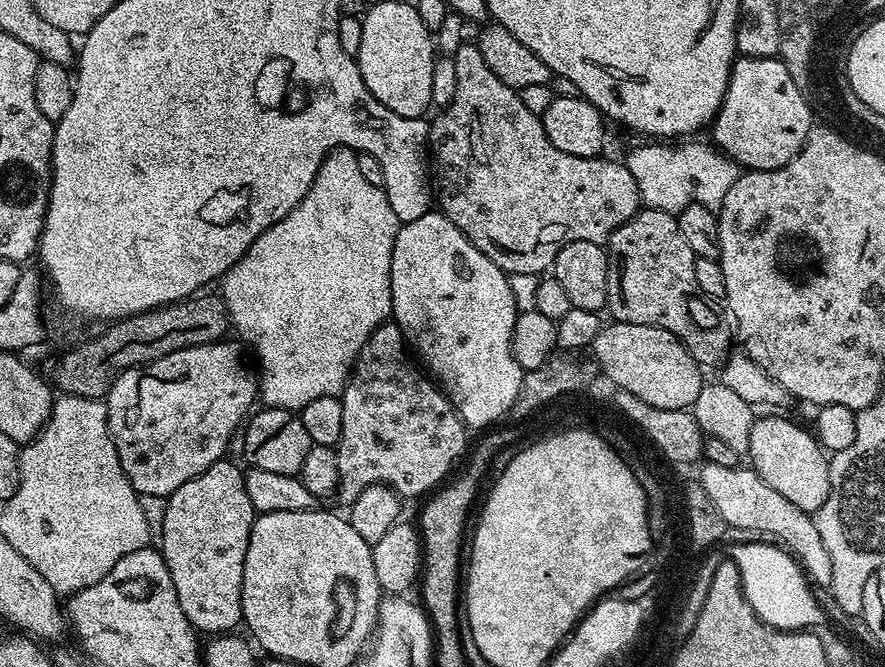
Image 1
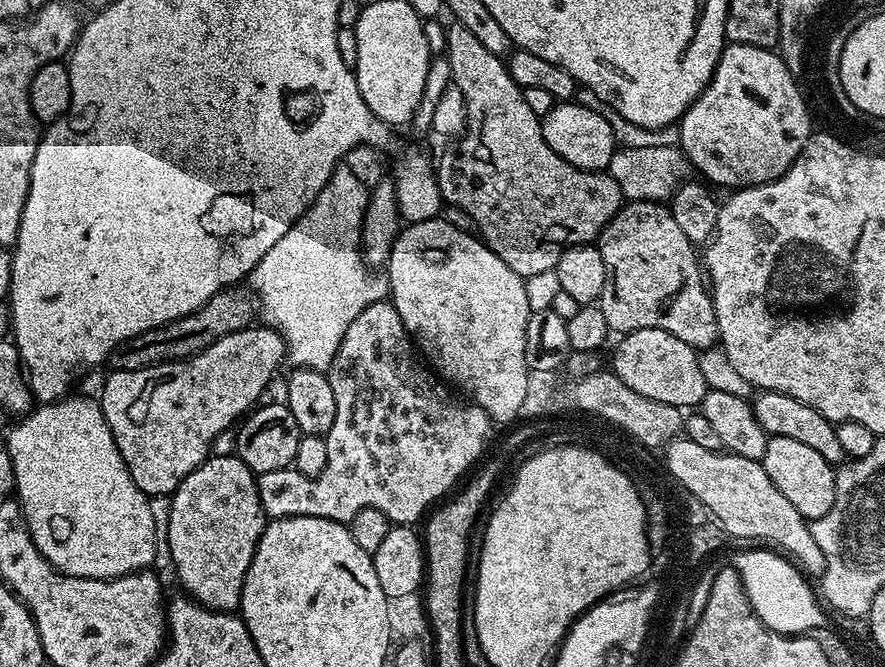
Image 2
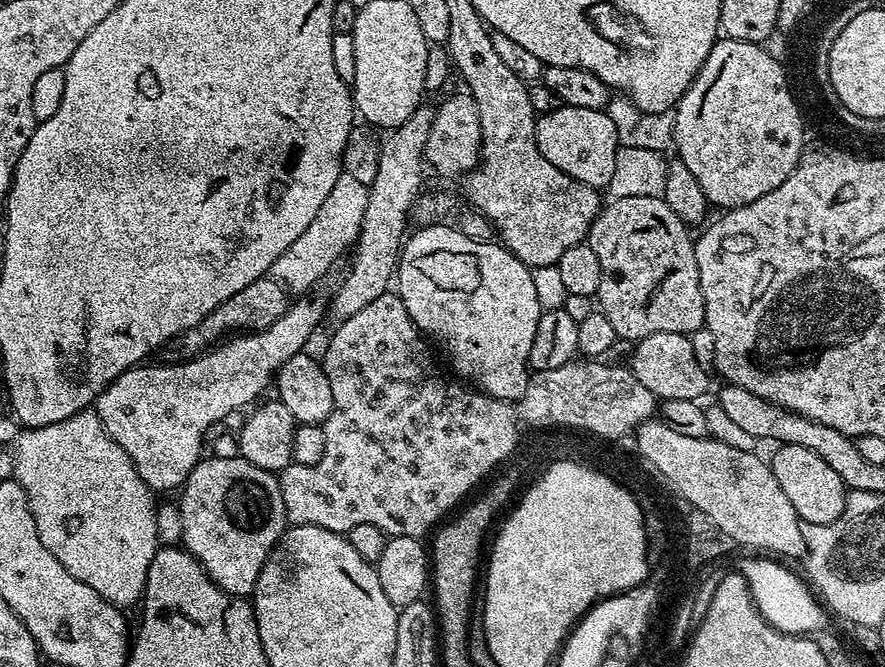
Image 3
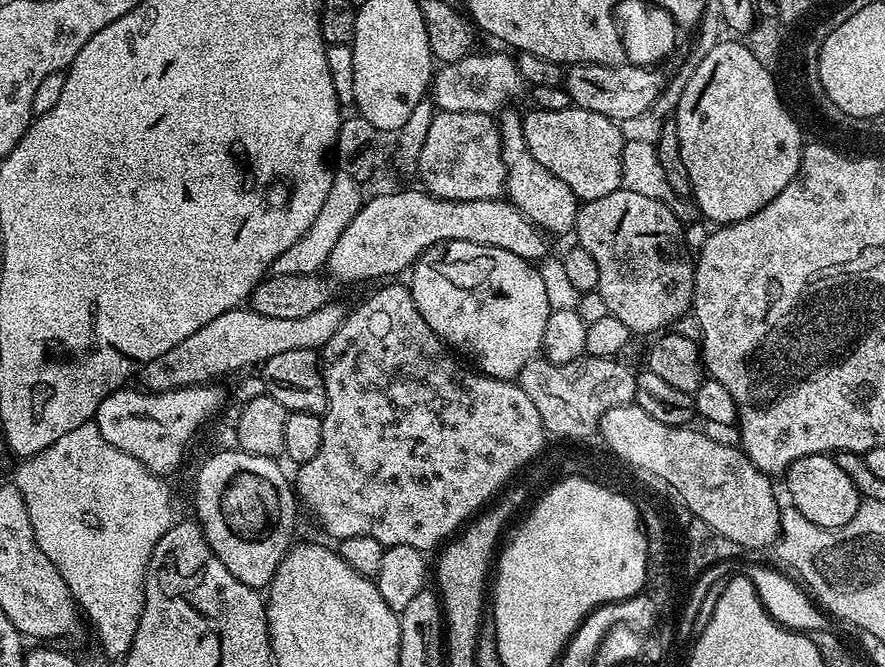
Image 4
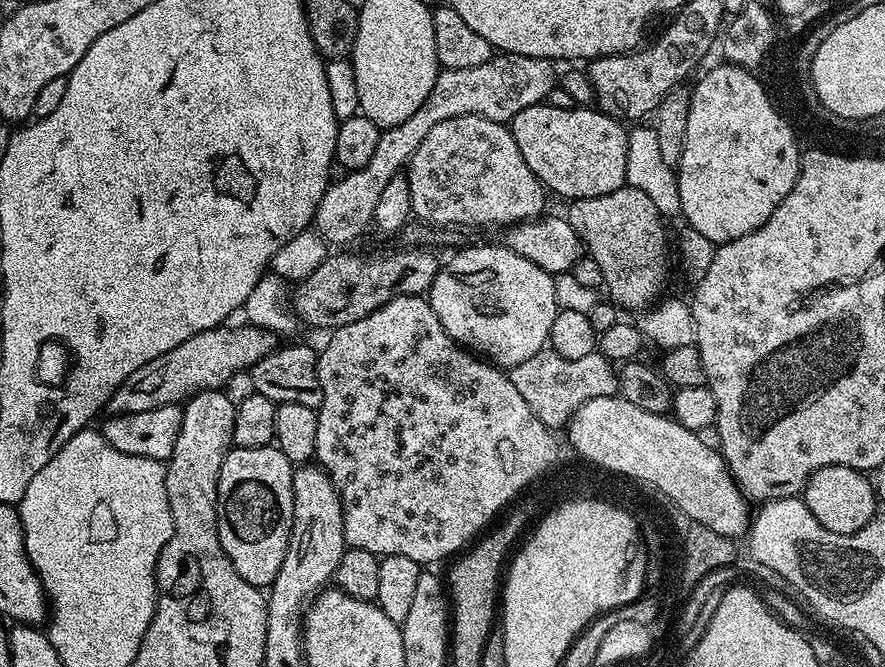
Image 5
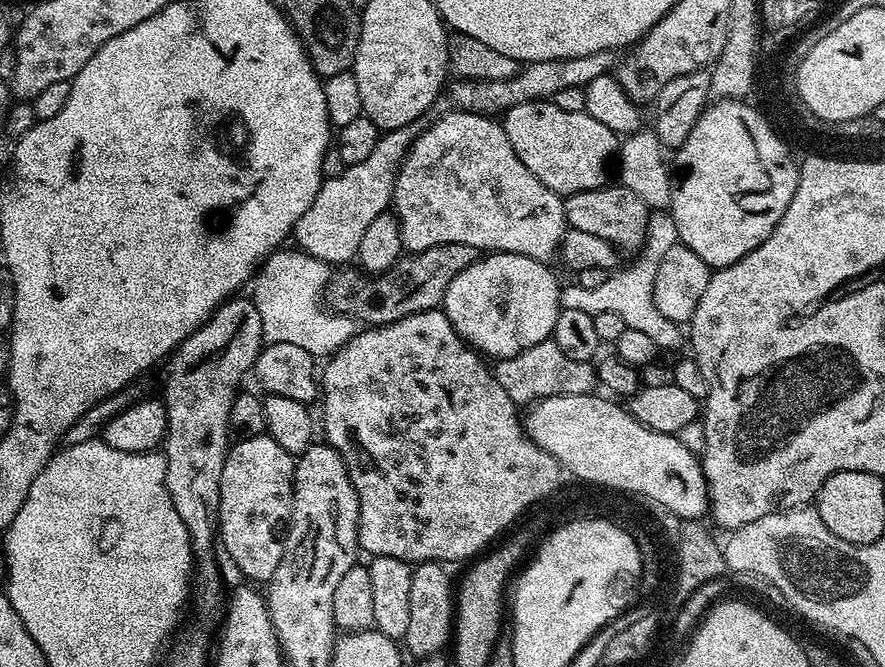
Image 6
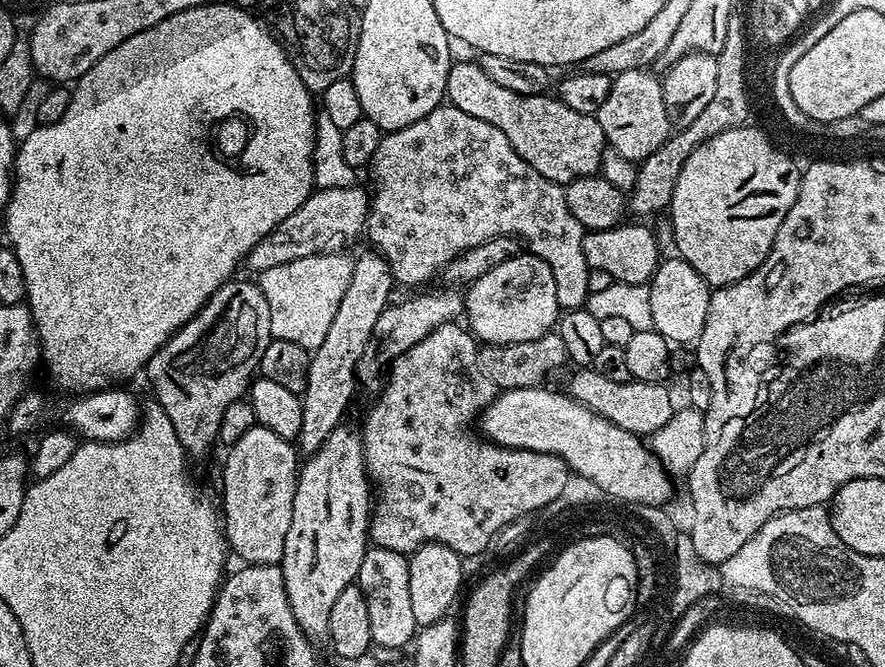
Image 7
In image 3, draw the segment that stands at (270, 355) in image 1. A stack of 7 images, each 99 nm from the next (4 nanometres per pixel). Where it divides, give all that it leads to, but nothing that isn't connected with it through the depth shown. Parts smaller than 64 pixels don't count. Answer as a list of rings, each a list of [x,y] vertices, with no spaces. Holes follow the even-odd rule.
[[[347,178],[334,182],[330,194],[326,194],[326,202],[322,202],[318,214],[314,214],[314,222],[306,226],[302,238],[297,238],[294,246],[274,262],[271,275],[278,283],[284,285],[292,294],[304,294],[315,289],[320,280],[336,264],[336,259],[344,251],[351,249],[360,237],[362,218],[366,215],[368,192],[358,190],[357,185]]]

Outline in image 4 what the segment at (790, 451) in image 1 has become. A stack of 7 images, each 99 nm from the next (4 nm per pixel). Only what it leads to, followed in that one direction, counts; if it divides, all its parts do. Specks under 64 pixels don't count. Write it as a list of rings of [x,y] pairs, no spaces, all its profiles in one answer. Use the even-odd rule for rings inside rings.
[[[831,455],[807,456],[798,458],[783,473],[782,481],[788,487],[788,496],[791,507],[798,509],[802,518],[810,518],[814,526],[823,528],[837,528],[846,526],[854,514],[858,514],[862,503],[860,491],[850,482],[846,470],[838,466],[838,462]]]

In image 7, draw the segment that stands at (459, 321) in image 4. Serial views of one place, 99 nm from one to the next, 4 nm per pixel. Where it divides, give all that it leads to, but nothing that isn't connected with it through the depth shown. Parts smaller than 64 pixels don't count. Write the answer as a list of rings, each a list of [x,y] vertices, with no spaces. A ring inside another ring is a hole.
[[[531,254],[510,258],[510,262],[494,266],[494,270],[467,285],[464,311],[467,327],[477,341],[484,344],[534,342],[534,338],[542,338],[553,331],[562,315],[550,266]]]

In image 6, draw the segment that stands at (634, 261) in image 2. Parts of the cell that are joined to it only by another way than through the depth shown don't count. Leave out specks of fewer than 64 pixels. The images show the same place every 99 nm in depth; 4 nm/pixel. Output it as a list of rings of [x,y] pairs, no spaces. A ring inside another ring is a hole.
[[[623,186],[612,187],[575,192],[563,197],[564,217],[568,219],[568,228],[594,234],[613,244],[621,253],[635,253],[643,246],[643,240],[646,238],[647,220],[650,217],[648,204],[639,191]]]

